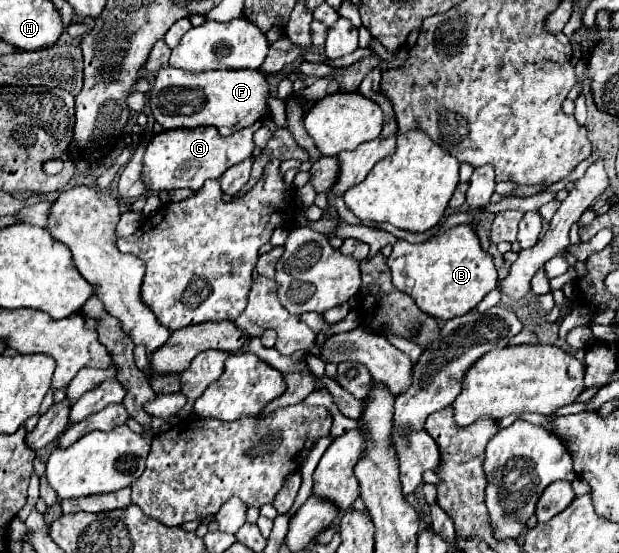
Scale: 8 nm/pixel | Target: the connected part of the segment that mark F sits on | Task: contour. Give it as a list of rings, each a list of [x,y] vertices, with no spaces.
[[[166,66],[158,70],[156,80],[152,84],[150,92],[150,108],[158,124],[168,128],[198,128],[198,126],[214,126],[222,136],[230,136],[238,132],[240,128],[252,126],[258,120],[264,120],[270,116],[268,108],[268,80],[262,72],[252,70],[210,70],[210,72],[186,72],[172,66]]]

